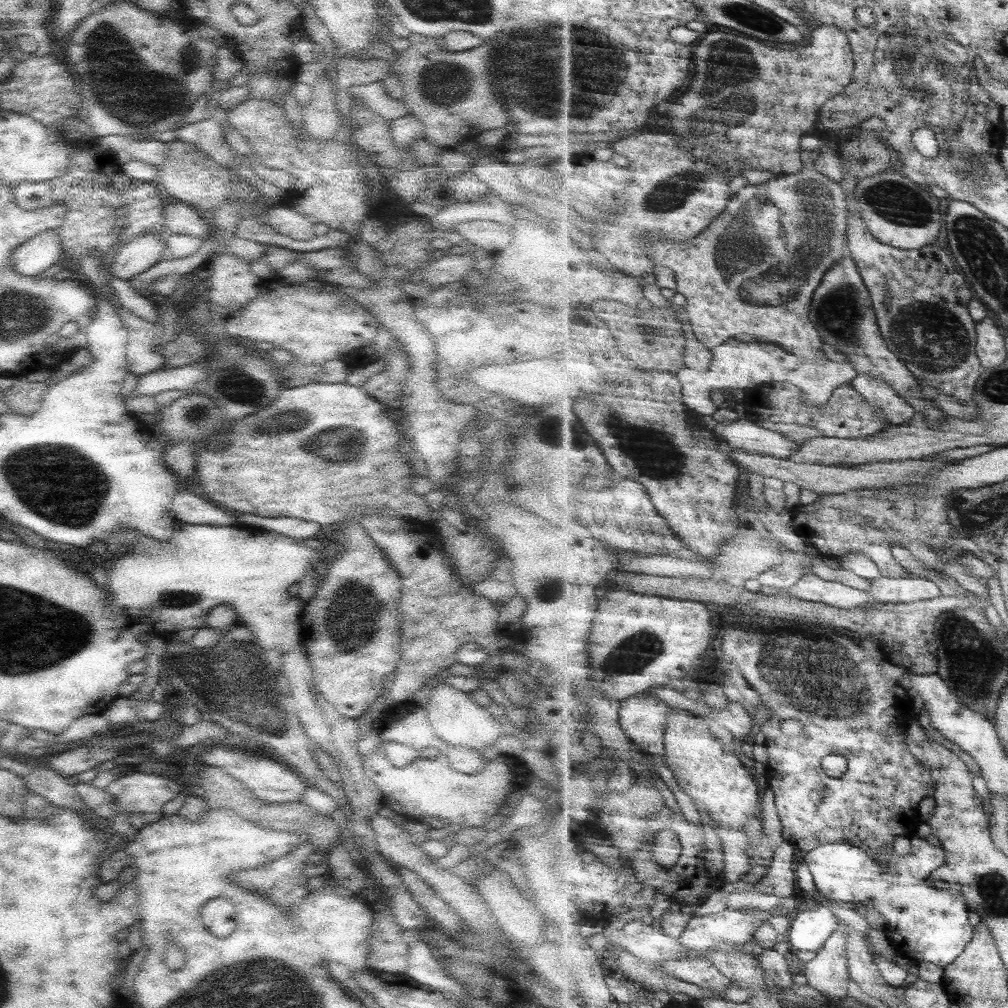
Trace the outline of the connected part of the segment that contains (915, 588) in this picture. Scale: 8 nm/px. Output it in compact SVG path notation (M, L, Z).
M881 575L870 582L866 592L876 602L885 604L911 604L941 596L935 582L917 576L891 578Z

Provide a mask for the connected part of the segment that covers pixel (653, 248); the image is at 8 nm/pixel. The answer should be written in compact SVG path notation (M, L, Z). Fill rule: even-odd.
M817 168L813 170L803 169L797 174L777 176L776 179L769 179L765 183L759 185L749 185L739 189L725 211L718 216L699 236L687 241L669 240L666 236L656 236L650 232L647 234L647 242L644 242L644 248L649 248L647 254L653 260L656 266L665 266L671 268L675 272L677 280L677 289L675 291L686 298L686 304L681 311L689 317L689 324L693 328L693 333L697 338L706 344L709 348L714 349L720 344L726 343L729 339L735 339L739 334L749 334L749 336L765 340L766 343L773 343L782 346L789 354L805 358L806 360L828 360L823 354L821 346L823 346L822 333L819 333L818 326L811 321L811 303L813 302L815 290L822 284L823 278L835 267L835 264L843 260L843 258L851 257L848 246L848 194L841 187L839 182L835 182L827 178Z

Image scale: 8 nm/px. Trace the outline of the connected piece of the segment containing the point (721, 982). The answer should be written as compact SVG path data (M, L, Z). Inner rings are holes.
M679 957L672 961L663 961L655 964L665 974L670 974L679 980L714 990L717 998L724 998L722 992L733 984L710 960L706 957Z

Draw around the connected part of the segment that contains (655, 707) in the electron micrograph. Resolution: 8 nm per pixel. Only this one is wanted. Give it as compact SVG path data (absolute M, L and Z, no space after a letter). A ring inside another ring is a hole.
M649 694L621 702L620 724L627 738L646 754L664 756L664 736L674 709Z

